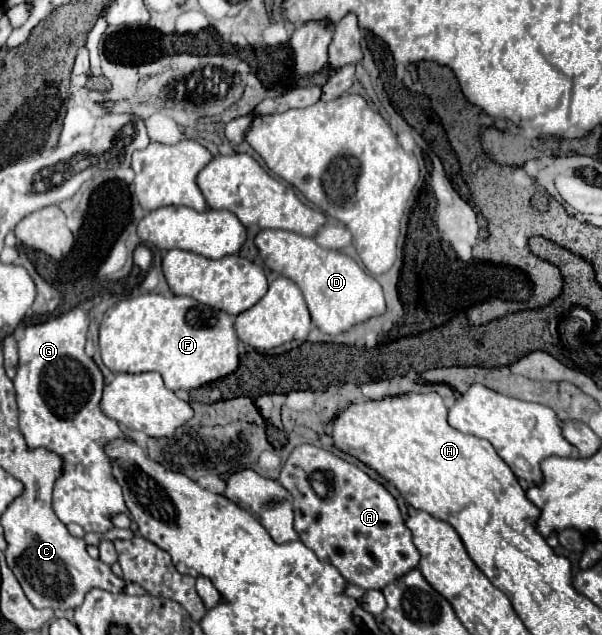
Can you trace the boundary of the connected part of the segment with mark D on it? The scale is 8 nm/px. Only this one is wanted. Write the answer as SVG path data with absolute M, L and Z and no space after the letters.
M263 229L255 237L255 245L271 271L285 275L299 285L311 311L311 319L323 333L343 333L351 325L385 311L385 299L377 279L365 273L349 255L319 247L315 237L305 237L281 229Z

